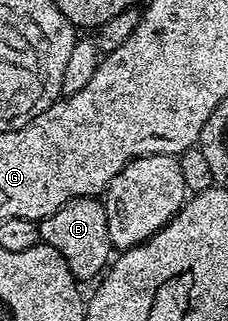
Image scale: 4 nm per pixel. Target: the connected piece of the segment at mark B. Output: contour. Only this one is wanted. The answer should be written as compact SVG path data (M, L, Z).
M101 198L70 199L60 209L56 209L56 213L38 223L38 234L41 242L59 251L64 261L68 261L68 269L72 269L72 277L76 280L97 280L111 262L106 204Z

